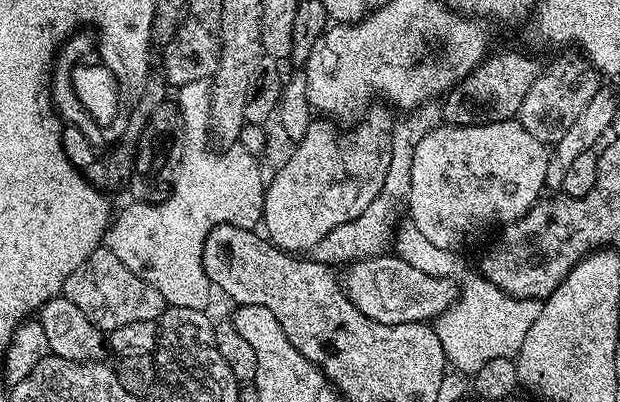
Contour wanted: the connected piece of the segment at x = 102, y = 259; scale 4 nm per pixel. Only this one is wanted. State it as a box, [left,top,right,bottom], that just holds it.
[62,247,164,331]

